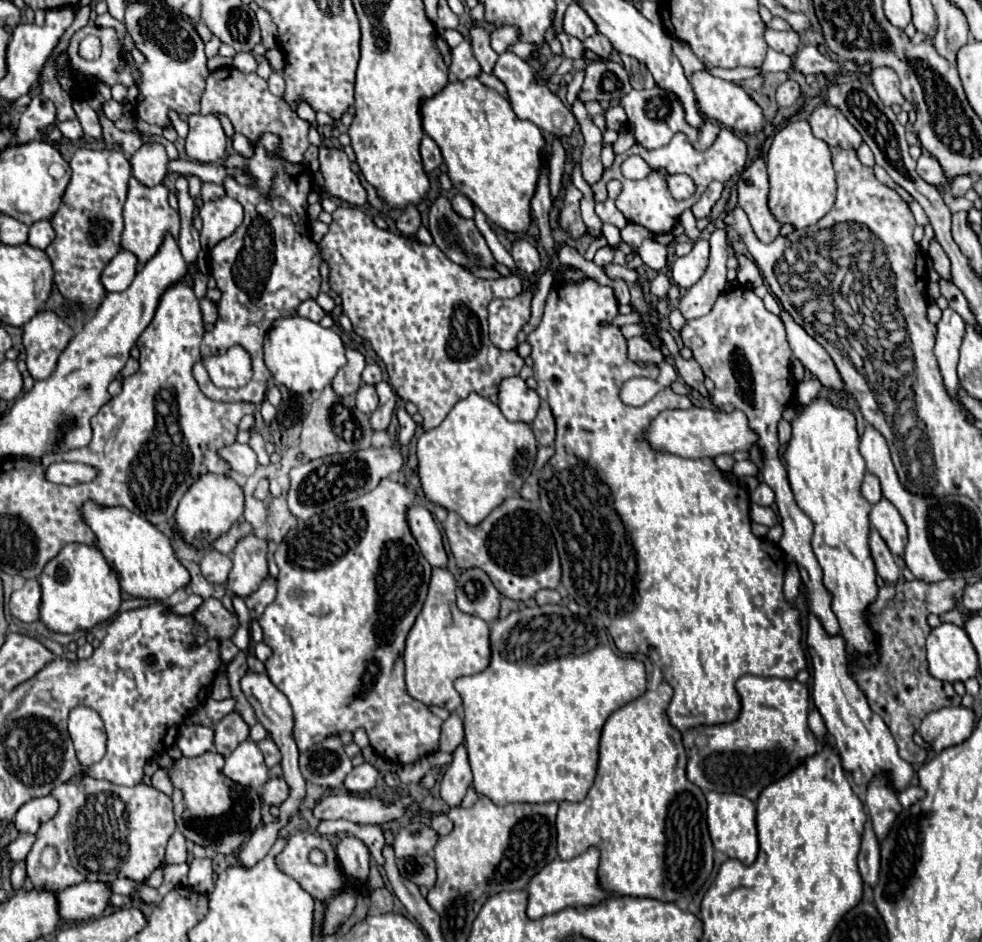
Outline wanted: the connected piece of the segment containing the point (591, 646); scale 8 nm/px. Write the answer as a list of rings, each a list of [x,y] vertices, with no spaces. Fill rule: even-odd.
[[[544,605],[544,607],[526,607],[520,611],[512,611],[506,619],[496,619],[490,625],[490,649],[492,659],[490,665],[472,677],[460,677],[456,679],[454,687],[462,697],[464,707],[464,741],[472,767],[472,787],[478,795],[486,795],[496,805],[508,805],[508,803],[560,803],[560,801],[582,801],[586,793],[590,791],[596,775],[598,765],[598,741],[602,725],[606,723],[608,715],[614,713],[620,705],[626,705],[628,701],[638,699],[646,691],[646,671],[644,665],[630,657],[620,657],[610,649],[608,637],[604,631],[598,631],[590,625],[590,621],[582,619],[580,615],[574,615],[564,605]]]

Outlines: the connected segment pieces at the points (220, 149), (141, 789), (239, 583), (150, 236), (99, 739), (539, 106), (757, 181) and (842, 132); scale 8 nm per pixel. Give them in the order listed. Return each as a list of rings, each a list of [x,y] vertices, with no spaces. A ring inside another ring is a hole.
[[[196,113],[188,117],[188,125],[190,125],[190,131],[186,137],[186,155],[202,163],[220,163],[226,155],[226,135],[220,125],[220,117],[216,113],[208,113],[208,115]]]
[[[92,777],[62,783],[54,787],[52,795],[58,799],[60,811],[54,819],[40,825],[36,833],[38,841],[26,857],[28,877],[36,889],[46,887],[50,891],[62,891],[64,887],[82,881],[114,881],[118,877],[146,881],[160,865],[166,841],[176,829],[168,795],[144,783],[122,787]],[[48,845],[58,853],[52,869],[46,869],[40,863],[40,853]]]
[[[254,533],[246,535],[236,543],[232,551],[234,567],[228,577],[228,587],[234,595],[248,597],[254,593],[260,583],[268,577],[268,541],[256,537]]]
[[[132,177],[130,185],[128,185],[128,199],[124,205],[124,231],[122,231],[120,247],[124,251],[132,251],[132,255],[136,255],[138,269],[140,269],[146,265],[146,261],[150,261],[160,251],[160,247],[166,239],[166,233],[170,233],[178,241],[180,215],[176,209],[172,209],[168,205],[168,187],[164,183],[160,183],[152,189],[148,189]]]
[[[74,707],[68,715],[68,732],[82,765],[89,766],[102,759],[107,737],[104,723],[96,711],[90,707]]]
[[[504,51],[494,67],[494,75],[506,85],[512,109],[520,119],[536,123],[542,131],[548,131],[554,137],[568,137],[572,133],[572,129],[576,127],[576,119],[572,111],[546,85],[534,85],[534,69],[528,63],[524,63],[524,59],[516,57],[510,51]]]
[[[756,159],[744,171],[742,179],[738,181],[738,207],[750,219],[750,225],[756,237],[762,243],[770,243],[778,237],[780,223],[770,215],[766,197],[768,197],[768,169],[764,159]]]
[[[822,105],[818,107],[810,117],[808,123],[812,127],[812,133],[818,139],[824,139],[828,145],[838,145],[844,149],[858,149],[862,143],[860,133],[848,119],[842,115],[838,107]]]

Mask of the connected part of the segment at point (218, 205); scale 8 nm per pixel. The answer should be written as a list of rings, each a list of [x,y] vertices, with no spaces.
[[[224,195],[214,201],[206,201],[200,207],[200,217],[204,227],[200,231],[200,243],[204,249],[212,249],[218,241],[226,239],[240,227],[240,219],[244,219],[244,209],[236,199]]]

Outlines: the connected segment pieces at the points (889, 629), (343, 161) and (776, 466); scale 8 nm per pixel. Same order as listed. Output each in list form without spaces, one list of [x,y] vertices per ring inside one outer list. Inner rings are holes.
[[[914,579],[914,581],[888,583],[878,591],[876,601],[868,607],[868,623],[872,625],[878,637],[882,655],[876,667],[870,669],[852,667],[852,673],[858,687],[864,691],[870,709],[876,715],[880,715],[888,725],[898,745],[900,757],[912,765],[922,765],[928,759],[928,751],[912,741],[914,733],[920,729],[922,719],[930,711],[962,703],[962,697],[952,689],[948,681],[940,681],[928,675],[928,661],[924,647],[926,647],[926,637],[930,633],[926,617],[930,615],[930,611],[954,609],[962,599],[964,585],[966,579],[944,579],[940,583],[924,583],[920,579]]]
[[[320,147],[320,173],[324,175],[324,189],[350,205],[364,205],[366,191],[360,179],[350,169],[350,159],[344,151],[334,147]]]
[[[736,287],[726,293],[722,293],[712,311],[700,319],[686,321],[682,333],[680,333],[684,347],[692,349],[694,359],[700,363],[702,371],[714,381],[712,391],[712,405],[716,405],[720,411],[734,411],[740,409],[746,413],[752,431],[758,435],[758,449],[764,457],[762,477],[764,483],[776,493],[776,505],[780,511],[780,523],[784,529],[784,535],[780,539],[780,549],[784,551],[788,561],[794,561],[804,585],[808,587],[810,607],[820,617],[824,629],[830,635],[838,635],[840,627],[836,621],[836,615],[830,609],[830,593],[822,585],[822,569],[812,553],[810,537],[812,537],[812,521],[804,515],[804,511],[796,505],[792,497],[792,489],[788,483],[786,467],[778,455],[780,443],[778,443],[778,423],[782,419],[782,411],[786,405],[792,403],[796,387],[794,377],[790,373],[790,359],[792,349],[788,347],[784,323],[770,311],[766,311],[762,299],[746,287]],[[740,375],[748,375],[750,379],[746,383],[740,383]]]

